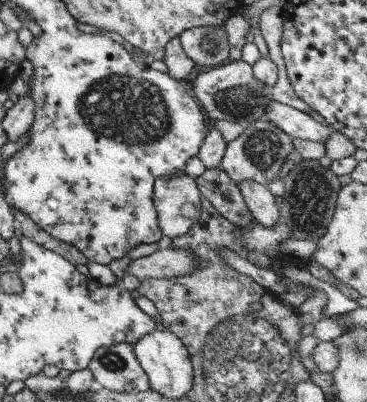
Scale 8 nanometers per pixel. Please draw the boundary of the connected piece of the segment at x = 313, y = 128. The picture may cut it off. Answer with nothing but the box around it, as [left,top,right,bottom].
[263,100,333,143]

